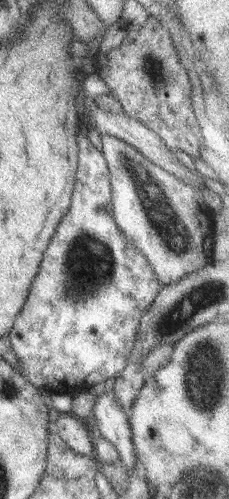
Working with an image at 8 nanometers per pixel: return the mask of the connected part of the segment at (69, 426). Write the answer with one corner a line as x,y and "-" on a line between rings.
61,413
56,421
58,436
75,453
96,459
93,441
90,439
82,421
72,413

